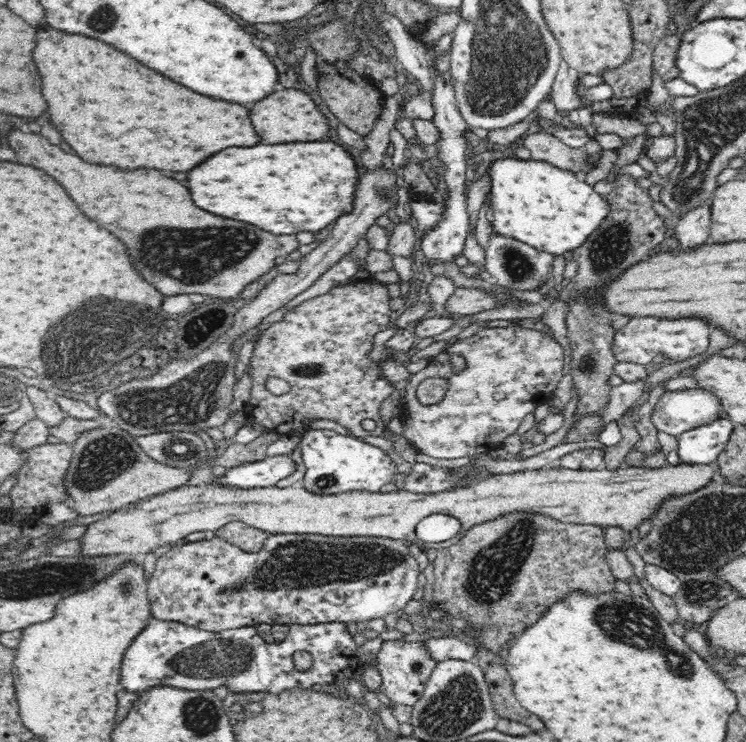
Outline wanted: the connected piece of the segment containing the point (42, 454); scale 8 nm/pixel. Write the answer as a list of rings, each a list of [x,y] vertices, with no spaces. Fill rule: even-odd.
[[[44,443],[28,450],[29,458],[17,474],[17,483],[11,488],[9,496],[12,499],[12,508],[7,513],[8,516],[20,513],[19,508],[23,508],[25,513],[23,520],[30,523],[39,521],[45,512],[48,502],[68,503],[66,488],[62,484],[66,469],[70,466],[70,459],[73,455],[71,445],[66,443]]]

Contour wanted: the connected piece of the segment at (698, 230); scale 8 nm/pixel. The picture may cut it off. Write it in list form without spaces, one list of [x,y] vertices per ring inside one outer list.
[[[708,203],[693,208],[690,212],[682,215],[676,221],[675,226],[675,236],[680,242],[680,248],[690,250],[690,248],[702,246],[708,238],[711,224],[711,205]]]

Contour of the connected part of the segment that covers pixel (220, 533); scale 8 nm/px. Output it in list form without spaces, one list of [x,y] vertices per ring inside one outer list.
[[[242,521],[229,522],[215,531],[215,536],[241,548],[244,551],[260,550],[269,533],[244,524]]]

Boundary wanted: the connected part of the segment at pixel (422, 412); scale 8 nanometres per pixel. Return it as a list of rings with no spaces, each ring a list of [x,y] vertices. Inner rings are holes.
[[[519,324],[482,329],[468,338],[458,340],[448,351],[466,360],[464,370],[456,372],[452,368],[448,353],[441,352],[433,356],[429,366],[412,376],[410,384],[405,388],[405,397],[401,404],[404,411],[407,409],[407,419],[401,418],[403,436],[412,443],[412,446],[416,446],[420,453],[432,458],[464,458],[464,456],[478,455],[482,452],[488,453],[500,446],[504,438],[516,434],[526,414],[534,412],[537,406],[549,400],[552,392],[565,376],[563,370],[566,358],[560,343],[556,342],[552,335],[542,334],[538,330],[524,330]],[[435,378],[446,379],[448,390],[440,402],[424,405],[417,399],[417,388],[426,380]]]

